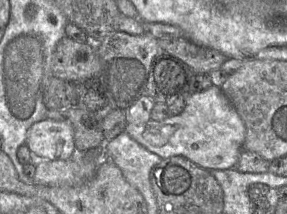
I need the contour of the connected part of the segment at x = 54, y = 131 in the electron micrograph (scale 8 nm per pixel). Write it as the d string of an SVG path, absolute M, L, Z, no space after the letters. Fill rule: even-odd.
M41 120L29 128L26 145L32 152L32 163L37 160L67 160L75 152L73 127L64 121Z

